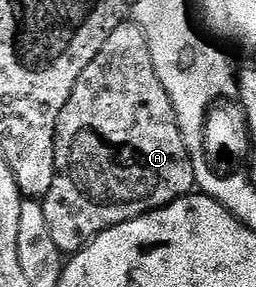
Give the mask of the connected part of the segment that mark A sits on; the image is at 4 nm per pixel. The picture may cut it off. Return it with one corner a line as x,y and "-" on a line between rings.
127,19
115,26
111,38
103,42
103,50
95,54
91,66
79,74
79,82
75,82
75,90
71,90
63,114
59,114
55,178
43,201
51,238
55,238
55,246
59,246
62,254
76,254
99,234
159,210
180,196
190,195
196,183
191,154
179,130
171,98
167,90
163,90
159,74
155,74
155,62
151,62
147,34
143,34
136,20

